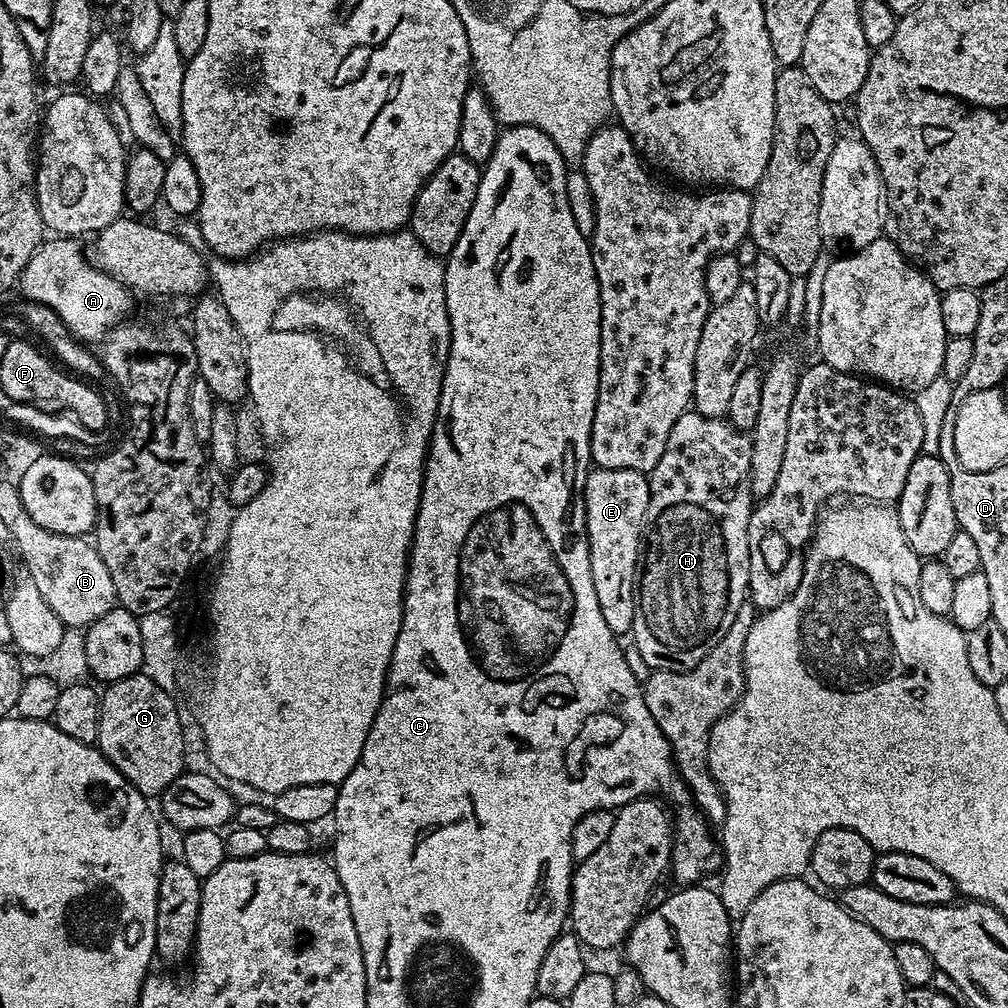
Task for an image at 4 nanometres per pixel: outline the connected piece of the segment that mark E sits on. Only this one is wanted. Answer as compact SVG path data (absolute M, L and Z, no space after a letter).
M593 467L584 483L584 528L588 532L594 594L598 594L598 606L602 606L602 618L606 618L606 626L610 626L610 630L617 634L631 633L634 622L638 595L638 561L642 556L642 533L649 502L648 476L642 472Z

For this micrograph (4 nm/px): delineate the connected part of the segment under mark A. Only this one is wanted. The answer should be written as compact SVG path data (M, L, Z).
M48 238L36 249L36 253L26 262L26 266L20 271L18 289L20 296L25 300L42 302L42 306L50 306L62 322L66 322L73 336L81 342L103 341L104 337L116 327L129 319L128 311L132 308L133 293L122 282L115 280L112 275L97 266L91 259L84 257L80 249L81 241L76 238Z

